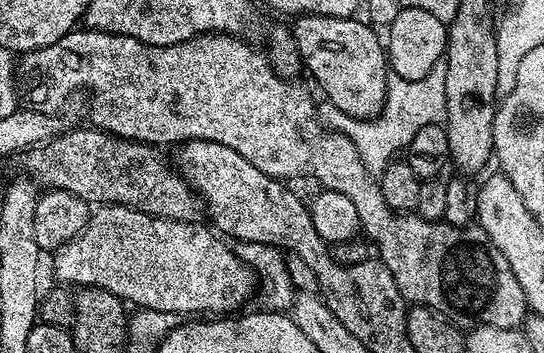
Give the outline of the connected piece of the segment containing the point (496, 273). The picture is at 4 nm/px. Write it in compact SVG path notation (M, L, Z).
M75 30L64 34L64 38L60 38L60 42L52 42L52 46L25 53L16 64L16 87L20 93L21 103L29 111L47 114L57 113L57 108L62 104L62 96L68 95L69 92L78 92L81 88L87 88L90 91L89 123L95 128L101 128L103 132L122 136L125 140L139 140L141 144L153 144L155 146L163 146L162 144L181 146L188 140L220 142L224 146L228 146L228 150L236 150L236 154L248 158L248 162L252 162L256 166L256 170L264 170L264 174L268 174L273 180L290 182L293 176L315 176L322 183L321 187L325 191L344 194L344 198L348 198L356 205L356 212L360 214L362 222L362 232L365 233L369 243L376 249L377 259L381 260L386 265L386 269L393 274L396 286L407 305L436 310L459 326L487 324L501 328L518 328L522 321L526 319L528 311L524 290L520 290L520 282L516 282L516 274L512 274L512 266L508 266L508 258L504 258L504 254L500 254L500 250L496 250L496 246L490 241L484 229L481 226L459 226L436 220L425 220L416 214L399 214L394 209L389 208L382 197L381 183L376 179L375 173L366 169L354 143L344 134L327 130L322 121L318 119L316 100L313 100L300 85L294 84L298 82L291 82L287 77L279 76L275 72L273 64L270 63L269 55L261 47L258 47L259 49L254 47L258 46L243 37L230 36L226 32L203 32L179 44L152 46L131 36L117 36L111 32L96 32L93 30Z

